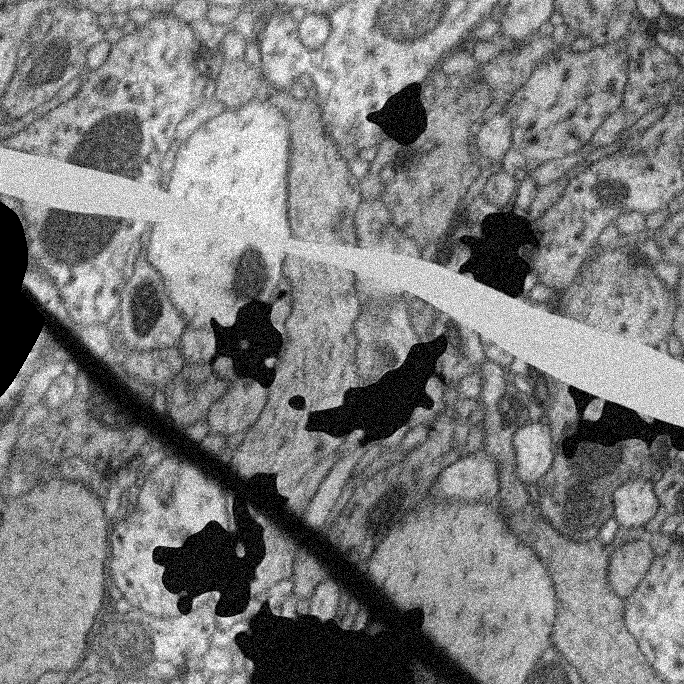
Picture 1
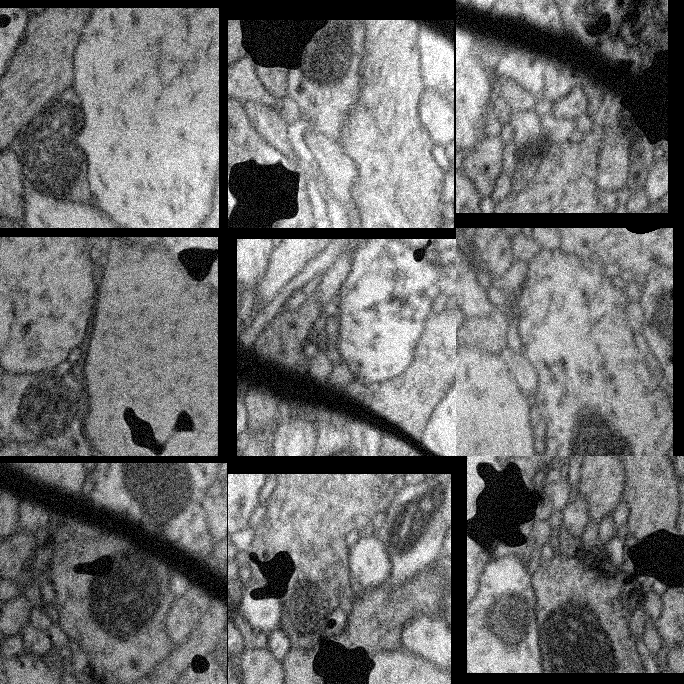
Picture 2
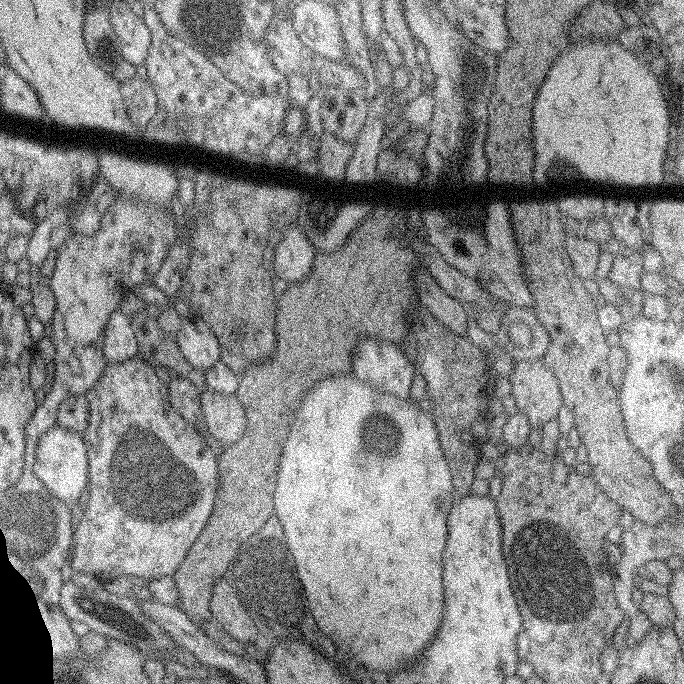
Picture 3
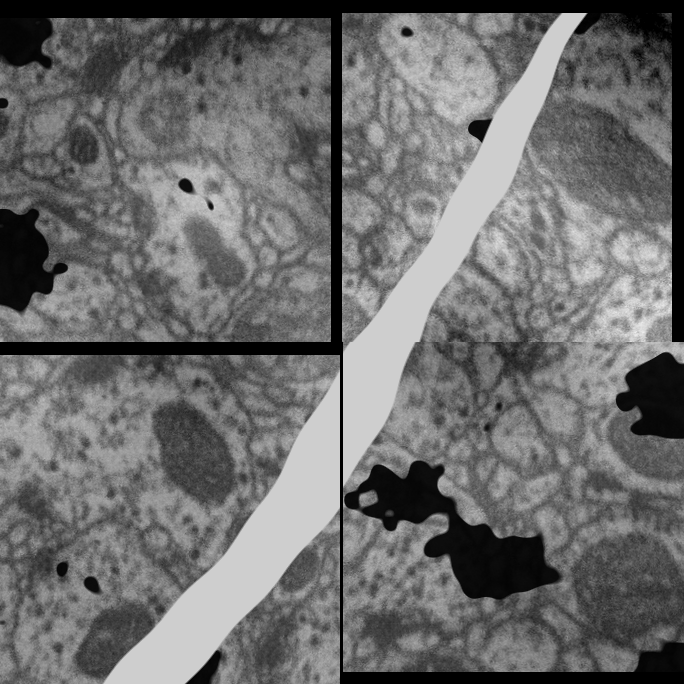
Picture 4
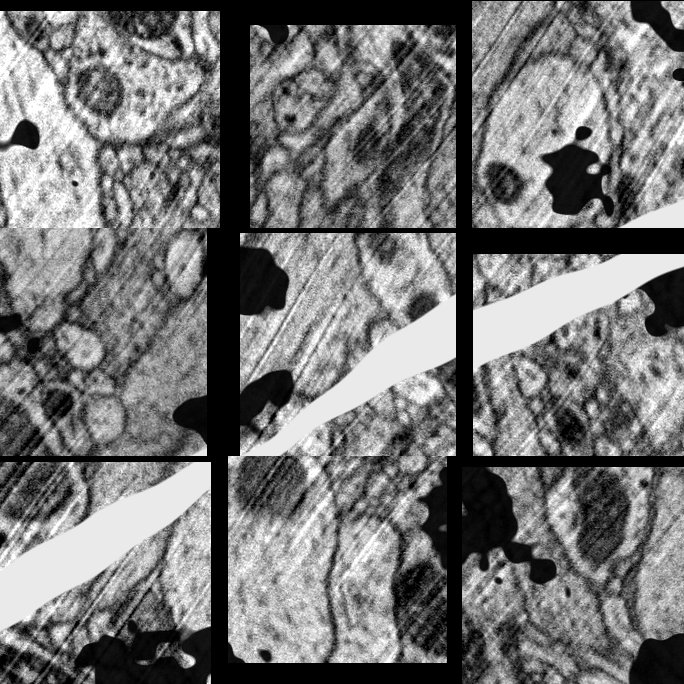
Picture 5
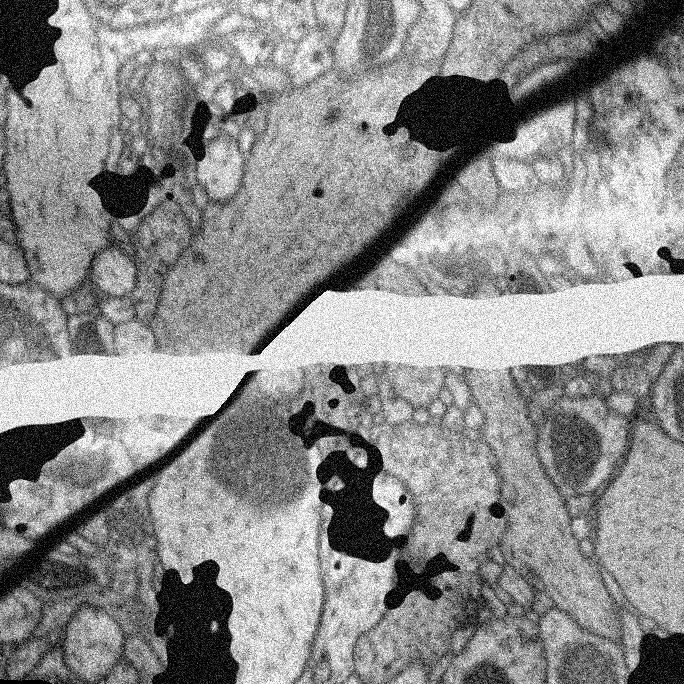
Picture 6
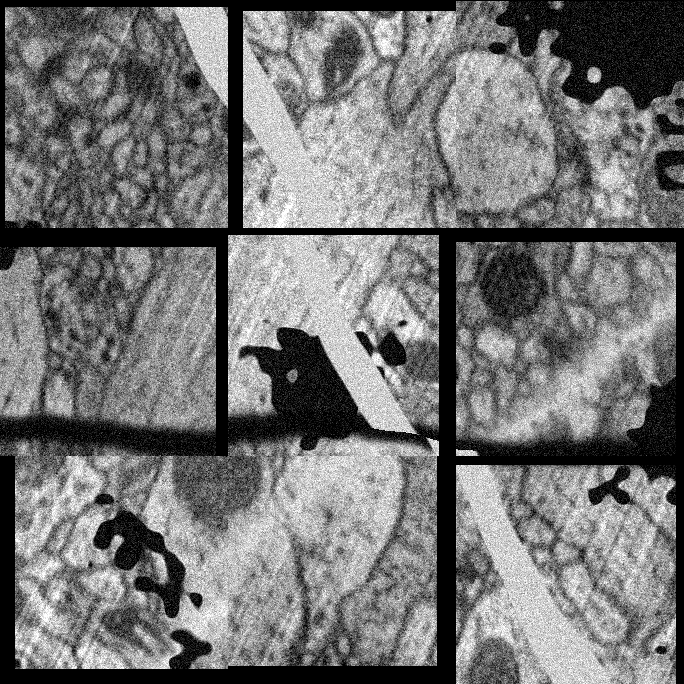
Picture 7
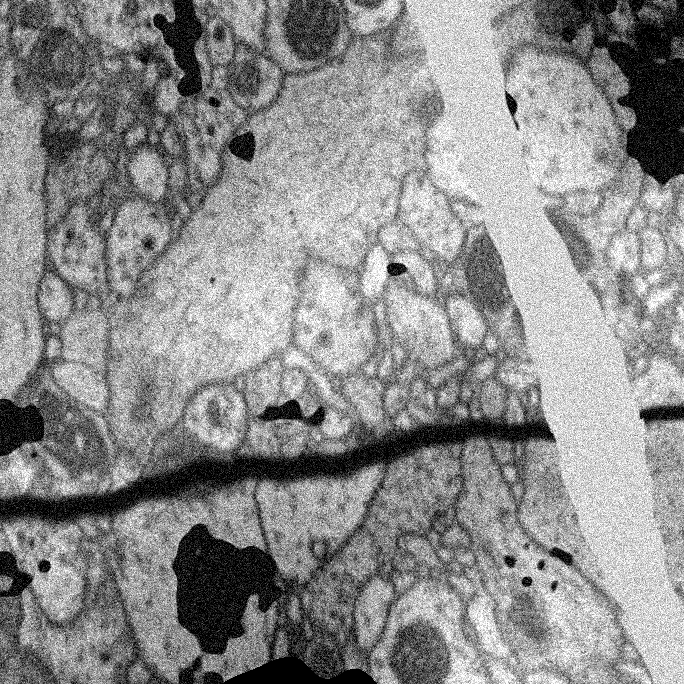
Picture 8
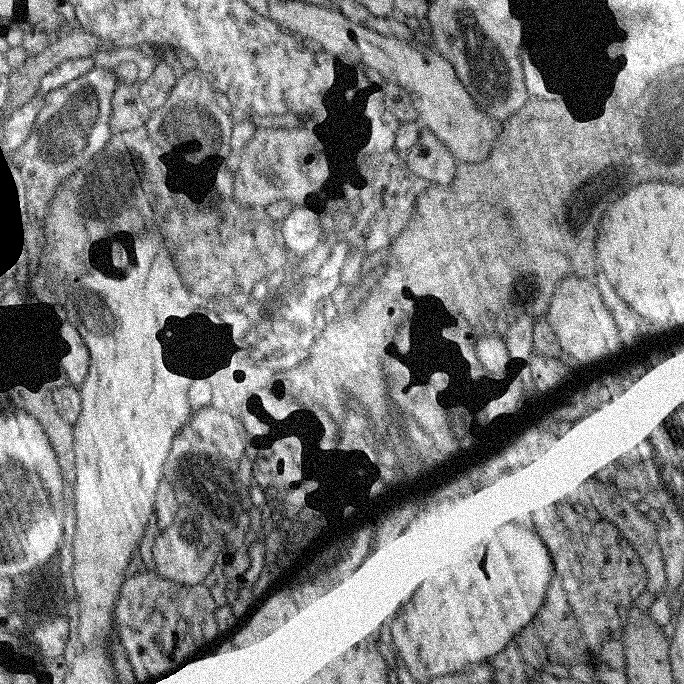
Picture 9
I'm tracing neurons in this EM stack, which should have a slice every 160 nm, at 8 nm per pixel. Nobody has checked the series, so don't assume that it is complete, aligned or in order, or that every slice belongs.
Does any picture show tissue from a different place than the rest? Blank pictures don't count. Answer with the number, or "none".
4

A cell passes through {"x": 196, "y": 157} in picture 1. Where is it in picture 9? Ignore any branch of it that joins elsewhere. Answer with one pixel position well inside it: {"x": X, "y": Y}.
{"x": 664, "y": 250}

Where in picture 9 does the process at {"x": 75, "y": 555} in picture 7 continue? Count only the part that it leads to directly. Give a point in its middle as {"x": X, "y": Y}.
{"x": 186, "y": 553}

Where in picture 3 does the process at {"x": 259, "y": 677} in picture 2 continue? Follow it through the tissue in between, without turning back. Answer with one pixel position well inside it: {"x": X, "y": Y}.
{"x": 224, "y": 417}

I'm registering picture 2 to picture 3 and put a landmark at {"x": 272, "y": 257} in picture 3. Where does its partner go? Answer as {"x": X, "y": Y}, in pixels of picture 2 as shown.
{"x": 358, "y": 541}

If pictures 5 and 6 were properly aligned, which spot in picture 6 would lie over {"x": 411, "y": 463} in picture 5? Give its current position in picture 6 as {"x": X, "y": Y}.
{"x": 395, "y": 420}

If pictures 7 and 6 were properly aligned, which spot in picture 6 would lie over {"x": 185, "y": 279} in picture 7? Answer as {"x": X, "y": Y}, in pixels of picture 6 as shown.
{"x": 273, "y": 181}

